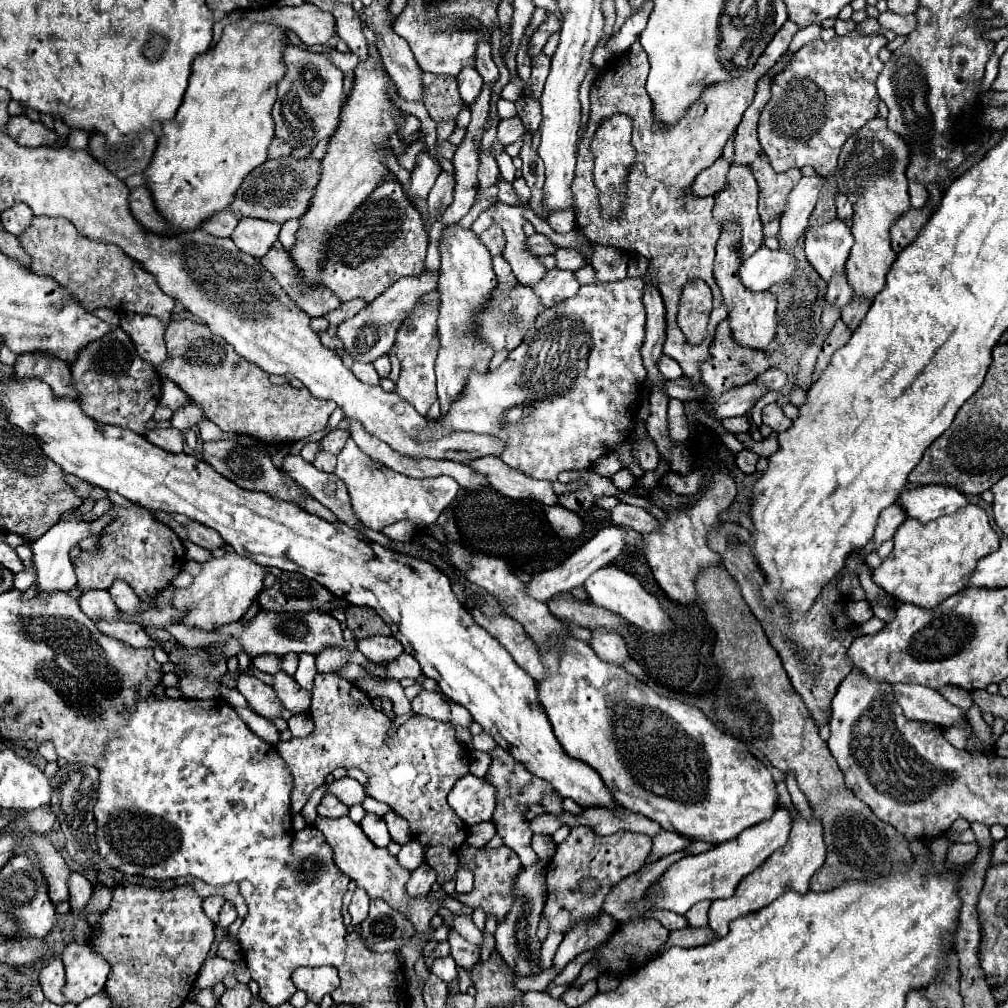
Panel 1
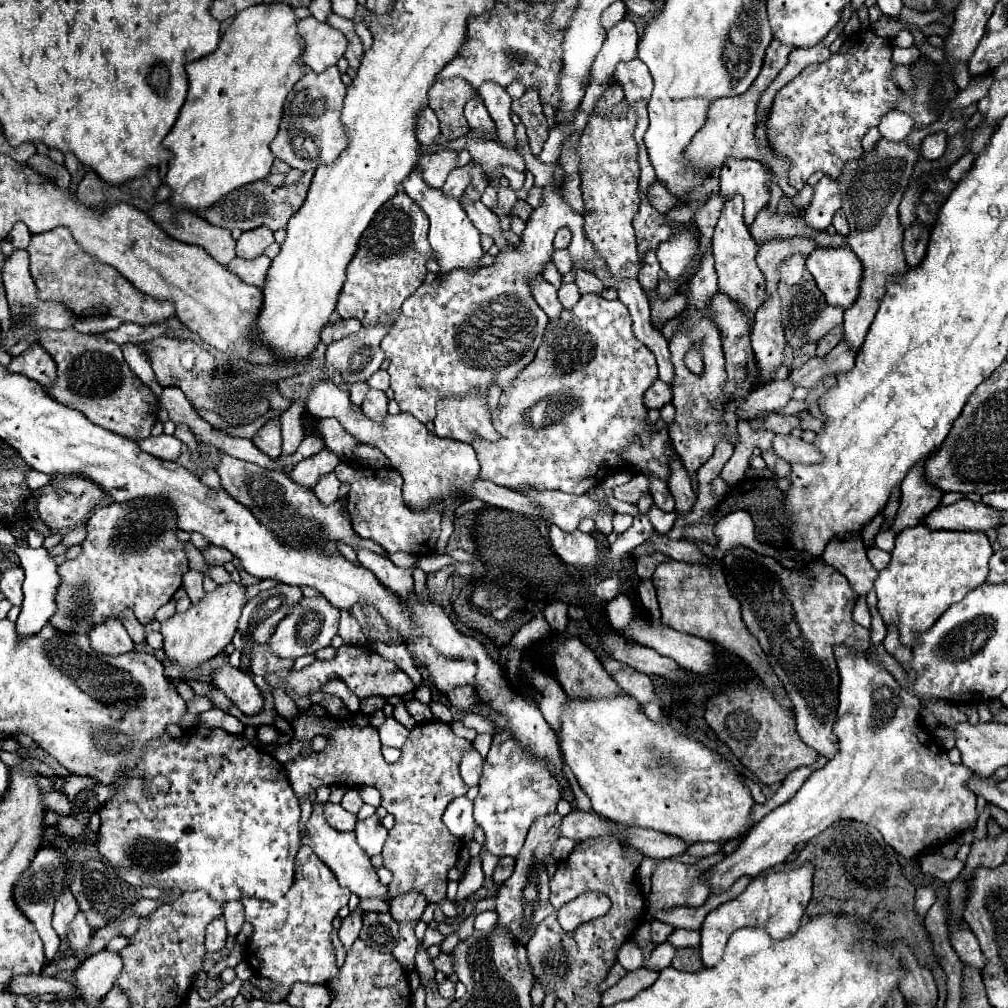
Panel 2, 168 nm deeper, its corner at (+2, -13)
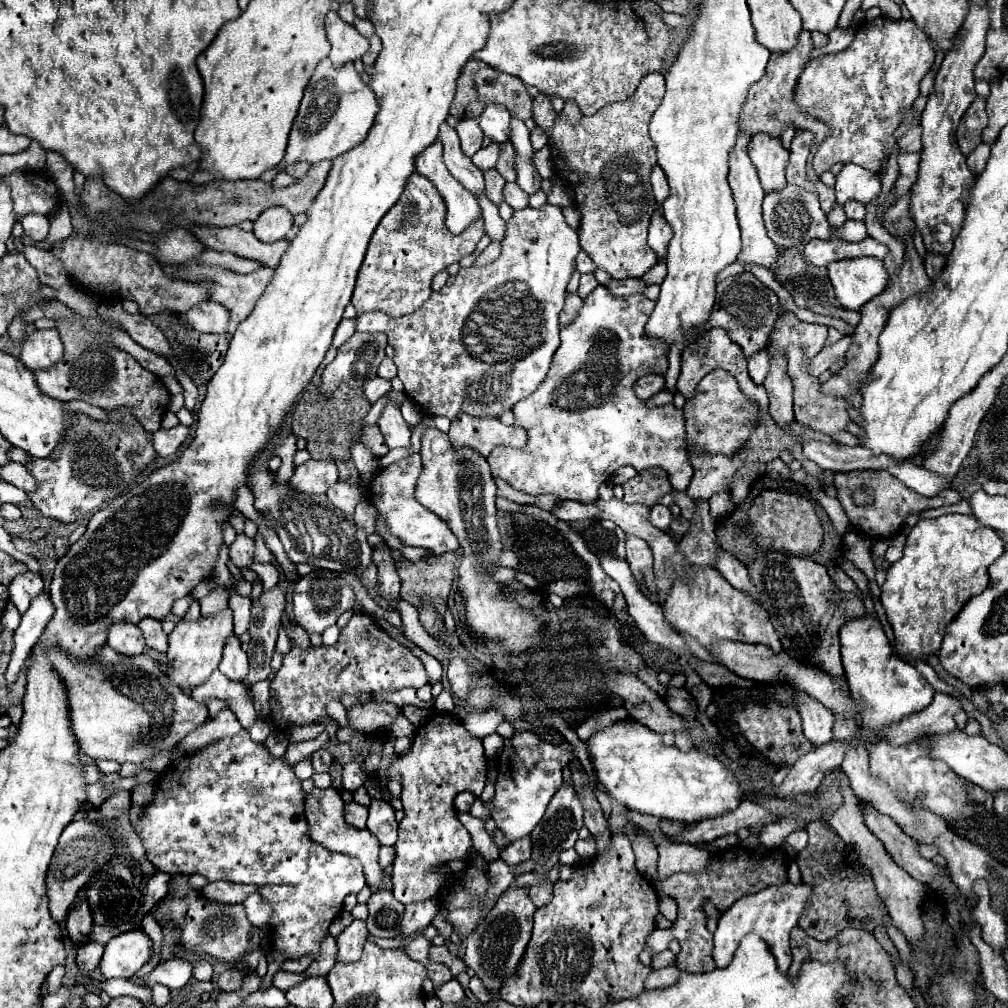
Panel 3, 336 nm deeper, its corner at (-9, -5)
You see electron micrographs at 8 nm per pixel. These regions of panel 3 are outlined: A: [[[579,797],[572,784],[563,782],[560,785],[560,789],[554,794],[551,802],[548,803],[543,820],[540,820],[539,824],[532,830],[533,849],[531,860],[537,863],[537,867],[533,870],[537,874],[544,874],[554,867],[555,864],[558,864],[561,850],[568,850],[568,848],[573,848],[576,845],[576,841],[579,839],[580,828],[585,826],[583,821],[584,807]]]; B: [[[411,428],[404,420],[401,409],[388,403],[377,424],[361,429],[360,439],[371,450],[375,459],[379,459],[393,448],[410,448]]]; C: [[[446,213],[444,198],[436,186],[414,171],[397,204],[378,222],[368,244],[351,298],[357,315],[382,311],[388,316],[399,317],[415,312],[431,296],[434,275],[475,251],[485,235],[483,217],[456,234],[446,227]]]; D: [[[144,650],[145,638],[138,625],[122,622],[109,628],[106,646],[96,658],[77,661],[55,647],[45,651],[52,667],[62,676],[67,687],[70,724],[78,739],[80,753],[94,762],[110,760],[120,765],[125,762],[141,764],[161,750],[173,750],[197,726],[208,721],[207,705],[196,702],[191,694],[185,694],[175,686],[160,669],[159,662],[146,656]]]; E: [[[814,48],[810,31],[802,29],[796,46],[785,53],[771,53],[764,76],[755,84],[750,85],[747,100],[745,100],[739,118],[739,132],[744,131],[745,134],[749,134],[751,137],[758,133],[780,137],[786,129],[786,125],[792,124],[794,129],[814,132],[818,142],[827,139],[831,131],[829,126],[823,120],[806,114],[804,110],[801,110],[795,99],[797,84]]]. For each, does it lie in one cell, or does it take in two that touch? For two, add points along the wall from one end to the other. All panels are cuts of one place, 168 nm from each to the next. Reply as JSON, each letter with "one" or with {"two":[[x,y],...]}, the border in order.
{"A":"one","B":{"two":[[377,424],[384,442],[391,448]]},"C":"one","D":{"two":[[106,645],[109,645],[123,655],[138,655],[142,653]]},"E":"one"}

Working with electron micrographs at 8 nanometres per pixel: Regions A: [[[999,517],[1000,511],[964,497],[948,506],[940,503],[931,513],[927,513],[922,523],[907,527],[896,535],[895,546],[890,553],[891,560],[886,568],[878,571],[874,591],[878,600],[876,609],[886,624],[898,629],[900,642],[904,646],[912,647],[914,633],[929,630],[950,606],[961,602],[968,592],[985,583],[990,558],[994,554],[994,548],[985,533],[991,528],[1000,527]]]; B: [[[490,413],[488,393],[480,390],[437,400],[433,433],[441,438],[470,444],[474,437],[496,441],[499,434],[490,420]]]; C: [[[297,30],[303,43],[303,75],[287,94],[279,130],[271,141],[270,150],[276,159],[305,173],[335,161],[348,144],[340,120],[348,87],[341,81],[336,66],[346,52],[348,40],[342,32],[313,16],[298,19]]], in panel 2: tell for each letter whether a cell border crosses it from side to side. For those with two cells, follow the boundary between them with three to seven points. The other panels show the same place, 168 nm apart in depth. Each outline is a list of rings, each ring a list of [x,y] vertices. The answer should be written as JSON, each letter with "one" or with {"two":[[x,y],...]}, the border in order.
{"A":{"two":[[921,523],[930,529],[974,530],[984,533]]},"B":"one","C":{"two":[[304,65],[308,65],[316,72],[335,65]]}}

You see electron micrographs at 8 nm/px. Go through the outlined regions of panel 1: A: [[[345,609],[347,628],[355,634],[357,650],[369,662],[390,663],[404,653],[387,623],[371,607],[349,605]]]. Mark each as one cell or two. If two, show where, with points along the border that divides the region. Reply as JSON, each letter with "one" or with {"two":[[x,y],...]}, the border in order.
{"A":{"two":[[391,636],[374,634],[356,640]]}}

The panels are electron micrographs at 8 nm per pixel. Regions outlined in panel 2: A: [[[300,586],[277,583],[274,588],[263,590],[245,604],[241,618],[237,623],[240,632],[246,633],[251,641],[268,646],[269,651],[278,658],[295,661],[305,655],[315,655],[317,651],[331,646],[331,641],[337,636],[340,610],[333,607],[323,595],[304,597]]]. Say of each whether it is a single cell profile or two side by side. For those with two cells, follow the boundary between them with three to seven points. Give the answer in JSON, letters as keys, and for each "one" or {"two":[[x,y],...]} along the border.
{"A":{"two":[[303,596],[277,624],[273,633],[265,642],[266,644]]}}

